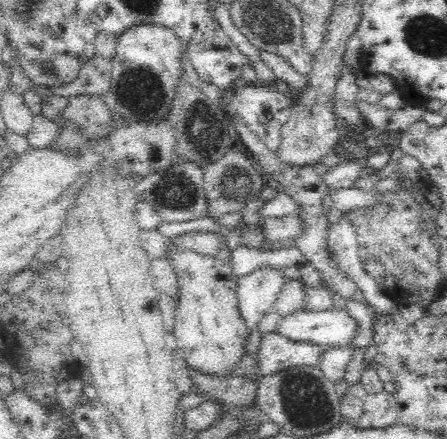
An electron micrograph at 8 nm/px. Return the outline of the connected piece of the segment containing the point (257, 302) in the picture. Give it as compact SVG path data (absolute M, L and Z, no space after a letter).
M270 267L260 268L248 276L238 278L237 305L249 333L257 330L266 313L273 311L274 301L286 281L282 269Z

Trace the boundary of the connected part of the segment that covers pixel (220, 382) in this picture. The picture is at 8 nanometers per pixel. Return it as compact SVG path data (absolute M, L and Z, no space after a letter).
M189 368L189 376L192 384L208 392L211 399L234 407L250 406L257 398L256 380L252 380L247 374L220 377Z

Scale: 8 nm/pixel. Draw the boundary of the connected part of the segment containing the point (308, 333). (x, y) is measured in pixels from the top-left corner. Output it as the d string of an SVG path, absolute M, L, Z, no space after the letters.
M347 309L301 310L278 319L276 332L294 341L347 350L356 336L356 321Z

